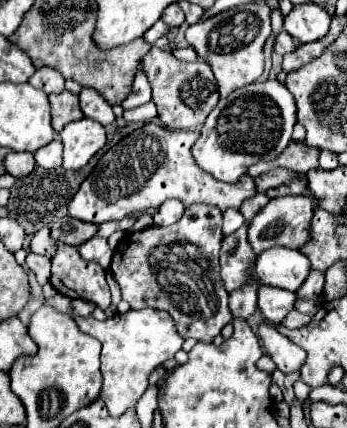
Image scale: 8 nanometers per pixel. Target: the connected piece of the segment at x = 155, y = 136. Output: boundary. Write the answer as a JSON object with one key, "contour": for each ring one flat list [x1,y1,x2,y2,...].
{"contour":[[146,124,144,128,132,132,100,158,98,166,70,200,68,214,82,222,102,224,120,220,128,214,144,212,148,208,156,210,168,198,178,198,186,206,196,202,212,204,222,212,226,208,240,208,246,198,256,194,254,180,246,174,240,176,236,184,228,184,200,170,190,152,198,138,200,132,196,130,168,130,158,124]]}

